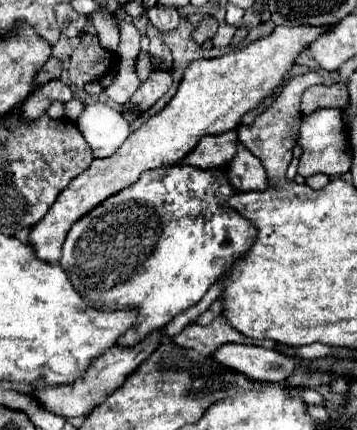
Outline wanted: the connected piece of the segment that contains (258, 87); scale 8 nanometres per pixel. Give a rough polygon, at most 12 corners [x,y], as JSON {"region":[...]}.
{"region":[[274,27],[190,63],[170,103],[58,195],[28,241],[72,223],[202,137],[236,129],[332,27]]}

